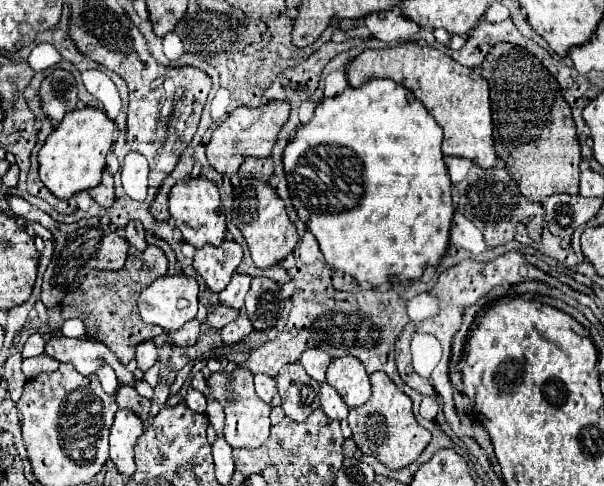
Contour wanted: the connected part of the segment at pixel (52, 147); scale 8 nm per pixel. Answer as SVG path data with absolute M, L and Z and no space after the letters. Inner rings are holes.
M85 106L81 110L67 112L63 122L51 132L39 150L39 176L47 190L59 200L69 200L71 196L101 184L105 158L113 144L113 130L115 124L103 110Z

